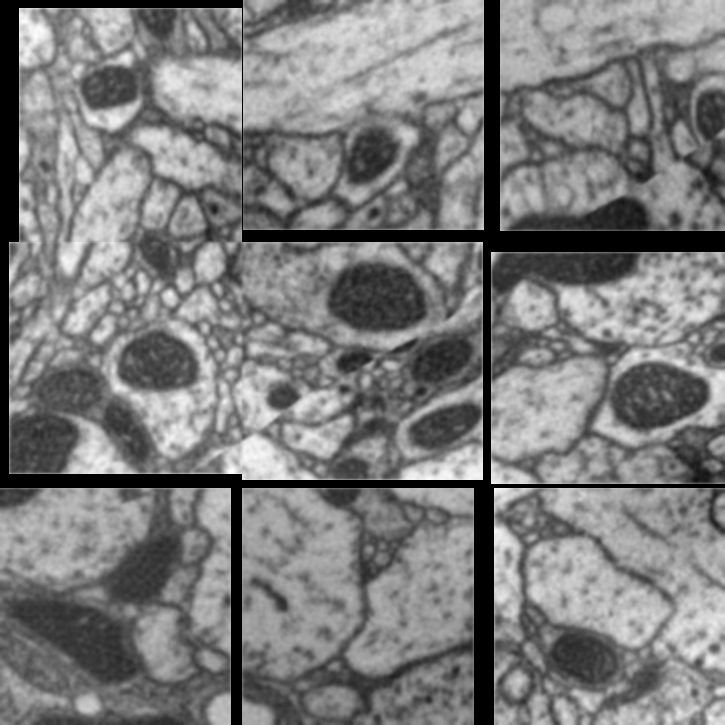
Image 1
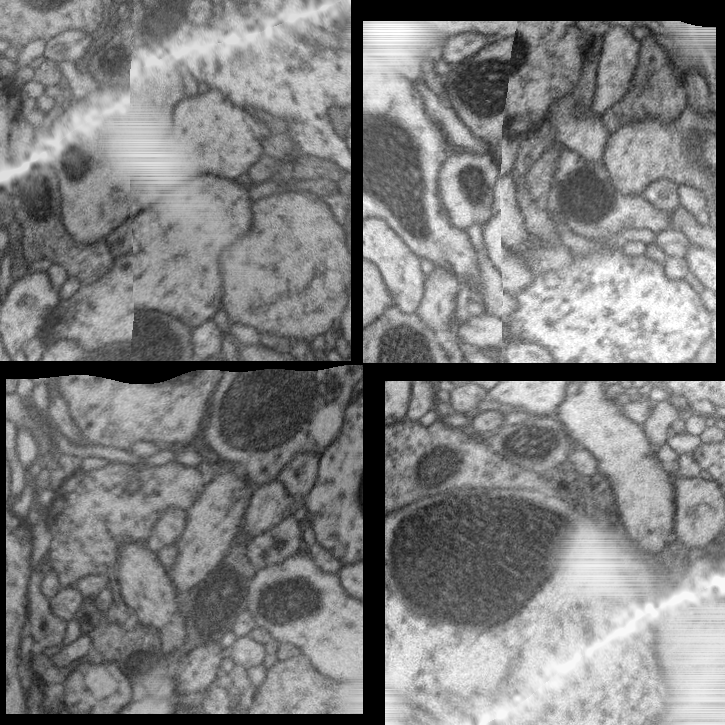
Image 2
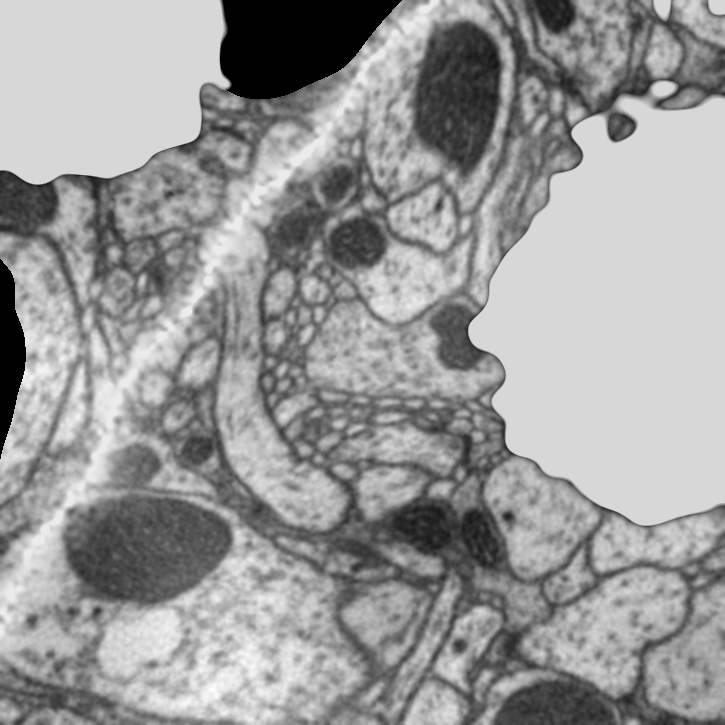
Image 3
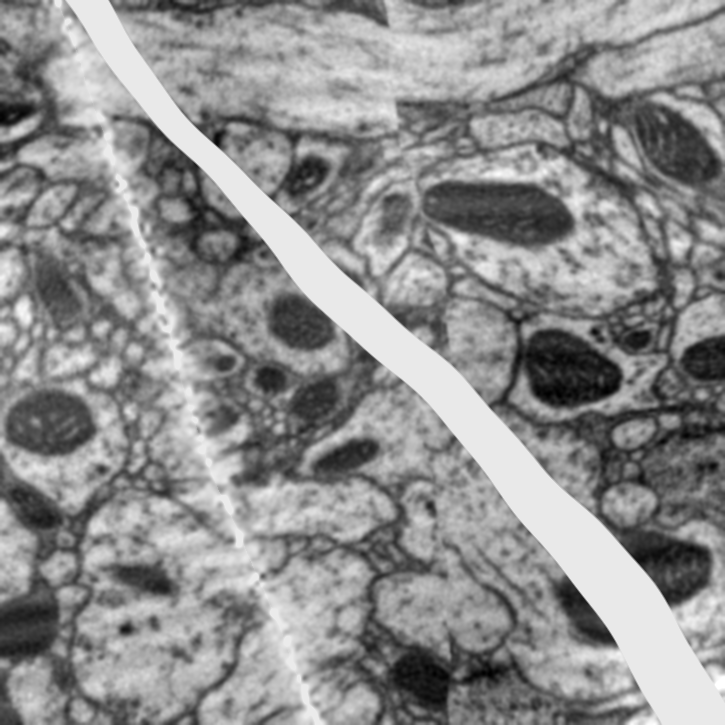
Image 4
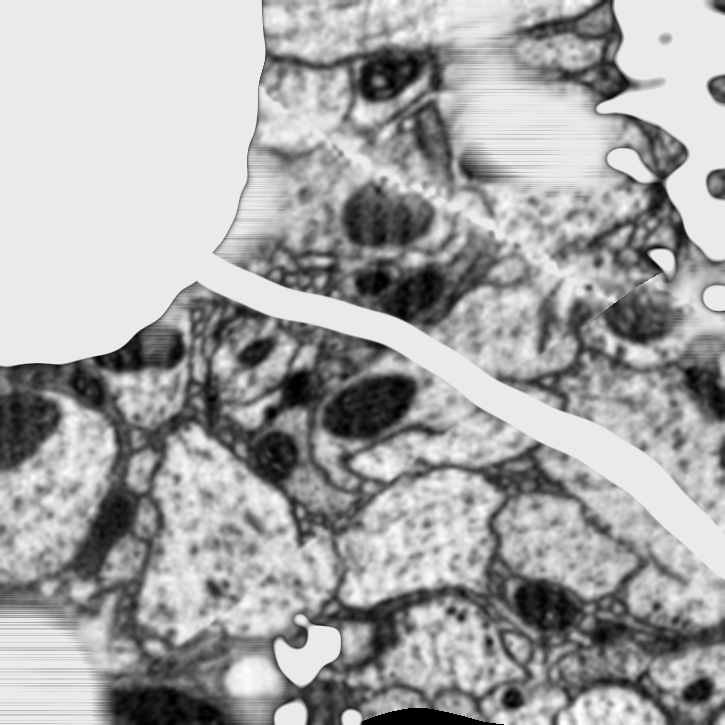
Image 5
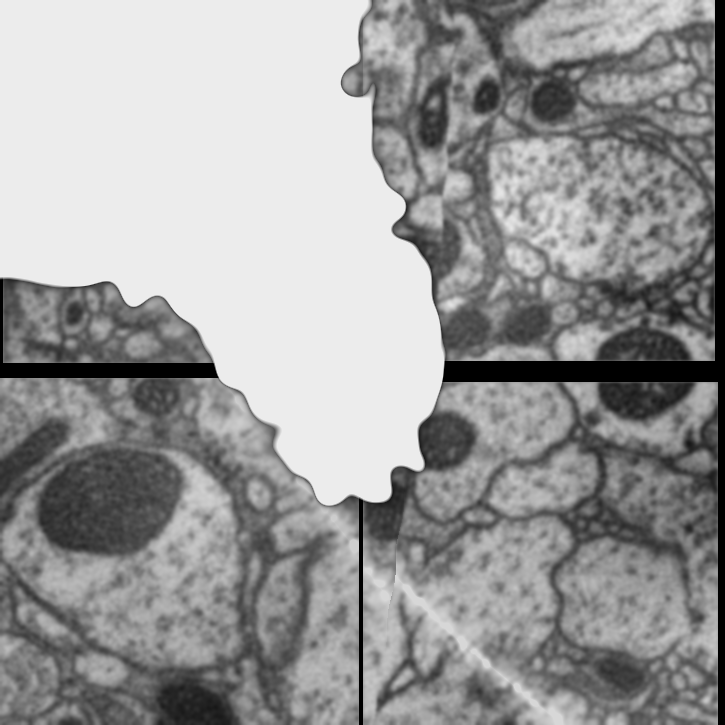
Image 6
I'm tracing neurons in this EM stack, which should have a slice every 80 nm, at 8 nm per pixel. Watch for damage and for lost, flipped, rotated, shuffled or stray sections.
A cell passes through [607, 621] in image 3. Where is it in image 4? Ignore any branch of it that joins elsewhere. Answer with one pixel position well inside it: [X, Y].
[316, 612]

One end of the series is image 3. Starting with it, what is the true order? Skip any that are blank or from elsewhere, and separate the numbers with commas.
3, 2, 6, 5, 1, 4

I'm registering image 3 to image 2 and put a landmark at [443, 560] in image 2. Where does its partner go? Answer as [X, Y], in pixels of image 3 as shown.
[117, 549]

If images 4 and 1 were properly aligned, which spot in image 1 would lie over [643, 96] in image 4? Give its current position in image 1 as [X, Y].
[707, 94]

